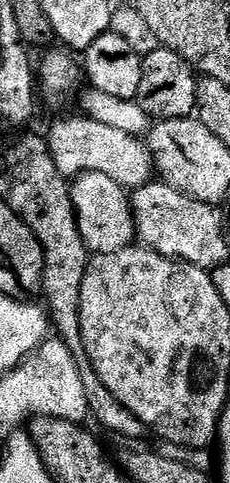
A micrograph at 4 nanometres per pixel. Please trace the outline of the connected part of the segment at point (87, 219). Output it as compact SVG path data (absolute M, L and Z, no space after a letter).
M101 172L80 174L71 182L71 199L81 236L92 255L121 252L136 241L135 213L131 211L131 200L128 191L119 186L117 180L101 176Z

